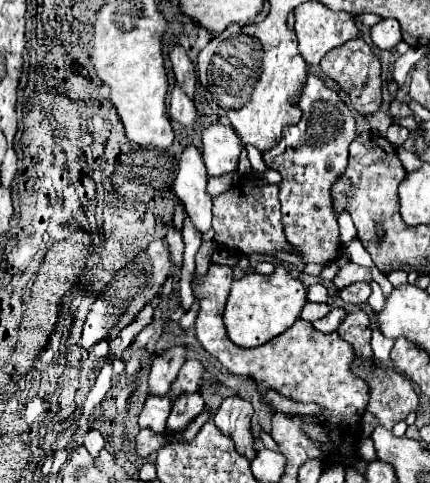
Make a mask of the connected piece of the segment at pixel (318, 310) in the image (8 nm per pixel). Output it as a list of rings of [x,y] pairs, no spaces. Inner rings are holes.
[[[306,303],[300,317],[306,319],[306,321],[316,321],[316,319],[322,319],[328,311],[330,309],[328,309],[326,303]]]

